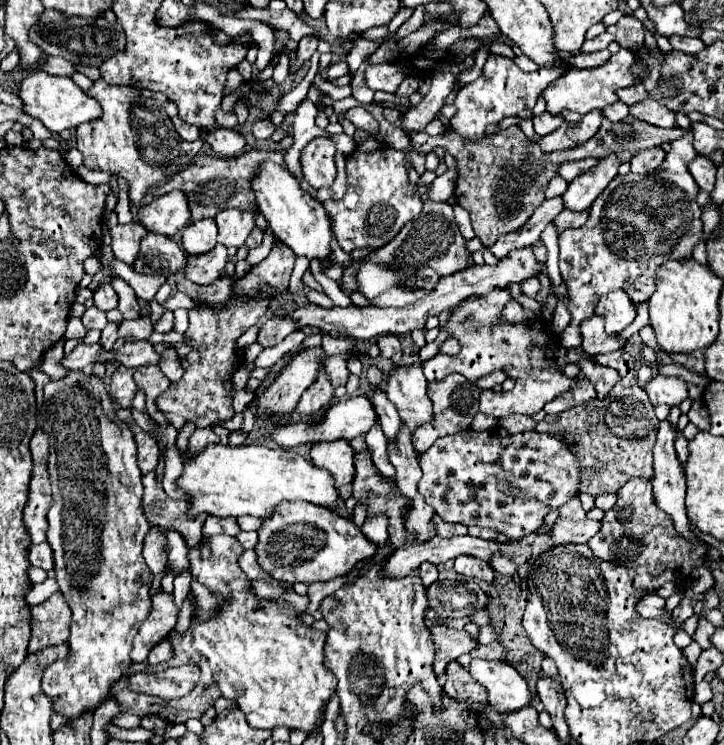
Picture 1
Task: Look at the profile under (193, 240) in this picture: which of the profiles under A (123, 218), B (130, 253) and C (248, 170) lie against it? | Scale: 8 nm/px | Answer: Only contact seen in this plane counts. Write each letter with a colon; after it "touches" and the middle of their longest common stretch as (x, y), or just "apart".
A: apart
B: apart
C: touches (203, 218)

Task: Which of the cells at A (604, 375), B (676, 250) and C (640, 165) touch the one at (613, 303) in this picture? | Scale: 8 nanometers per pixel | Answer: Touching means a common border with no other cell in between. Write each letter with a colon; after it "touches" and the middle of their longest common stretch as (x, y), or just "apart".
A: apart
B: touches (615, 290)
C: apart

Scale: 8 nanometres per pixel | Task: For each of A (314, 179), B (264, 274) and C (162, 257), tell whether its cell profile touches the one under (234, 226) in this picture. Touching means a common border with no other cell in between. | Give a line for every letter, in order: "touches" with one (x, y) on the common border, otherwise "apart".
A: apart
B: apart
C: apart

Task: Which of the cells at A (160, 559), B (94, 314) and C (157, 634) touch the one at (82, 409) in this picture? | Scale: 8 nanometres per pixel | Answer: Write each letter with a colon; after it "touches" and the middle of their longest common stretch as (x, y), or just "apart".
A: touches (147, 564)
B: apart
C: touches (138, 630)

